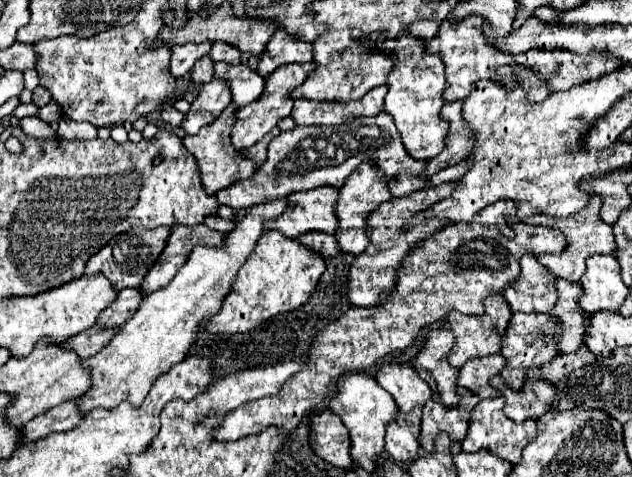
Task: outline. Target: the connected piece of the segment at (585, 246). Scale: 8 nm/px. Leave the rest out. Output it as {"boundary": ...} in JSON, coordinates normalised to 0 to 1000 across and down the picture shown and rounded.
{"boundary":[[[935,411],[932,428],[926,436],[919,436],[913,449],[903,449],[897,457],[862,457],[859,449],[847,449],[847,453],[834,453],[828,457],[831,470],[843,470],[843,474],[866,474],[866,478],[884,478],[888,491],[897,503],[897,516],[888,532],[872,532],[872,537],[850,537],[850,545],[881,583],[897,583],[903,591],[916,591],[919,579],[926,574],[926,545],[938,532],[967,532],[973,524],[973,499],[970,499],[970,482],[964,470],[948,461],[948,436],[951,436],[951,415],[948,411]]]}

